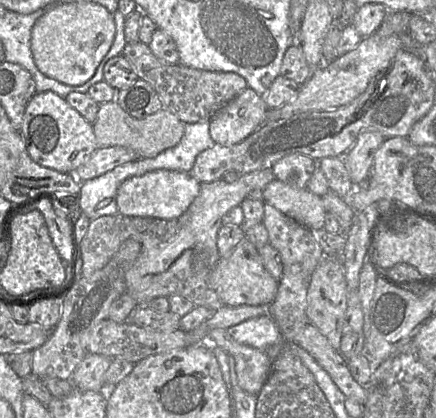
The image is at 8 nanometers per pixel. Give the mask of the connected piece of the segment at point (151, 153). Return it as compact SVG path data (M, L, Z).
M115 100L99 104L97 118L92 126L98 147L127 147L140 158L153 158L176 146L185 130L185 124L168 110L161 109L144 119L135 119L126 113Z

